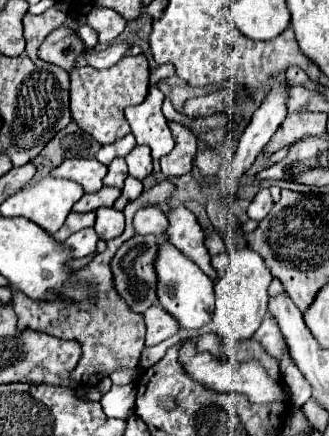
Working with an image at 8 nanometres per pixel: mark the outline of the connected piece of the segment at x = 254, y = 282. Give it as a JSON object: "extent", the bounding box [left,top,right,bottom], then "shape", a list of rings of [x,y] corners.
{"extent":[200,247,272,355],"shape":[[[242,247],[238,251],[228,253],[228,267],[224,277],[220,277],[214,285],[216,293],[216,309],[212,315],[212,323],[202,327],[200,333],[218,333],[228,347],[228,355],[234,353],[236,343],[242,339],[250,339],[254,331],[260,327],[262,319],[268,313],[268,287],[272,281],[272,273],[266,267],[264,259],[250,251],[250,247]]]}

